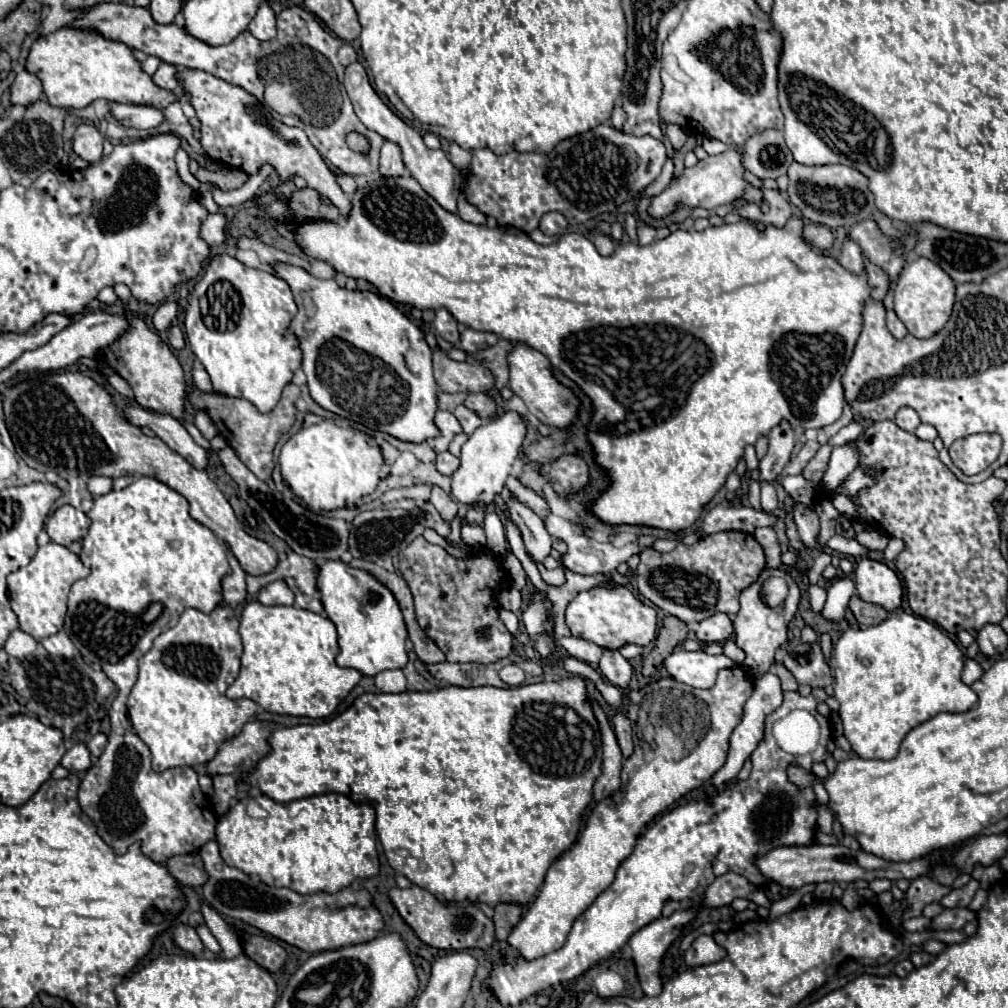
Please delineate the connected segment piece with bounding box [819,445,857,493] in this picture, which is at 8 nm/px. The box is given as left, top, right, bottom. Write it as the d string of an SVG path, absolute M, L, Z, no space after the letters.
M851 445L835 447L827 465L827 471L823 473L823 479L819 483L821 493L831 493L839 487L839 483L857 467L857 451Z

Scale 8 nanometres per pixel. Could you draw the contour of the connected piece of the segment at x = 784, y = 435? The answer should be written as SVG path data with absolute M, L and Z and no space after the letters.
M781 423L769 433L769 451L759 461L759 481L775 481L783 467L787 465L793 451L795 433L789 423Z

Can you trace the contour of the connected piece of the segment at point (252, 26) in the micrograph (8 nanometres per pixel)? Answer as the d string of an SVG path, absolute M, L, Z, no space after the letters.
M261 3L257 9L257 15L253 17L253 21L249 23L249 31L253 37L257 37L259 41L269 41L275 37L275 13L269 7L269 3Z

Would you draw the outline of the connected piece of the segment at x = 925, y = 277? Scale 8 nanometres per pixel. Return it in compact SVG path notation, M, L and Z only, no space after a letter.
M917 257L903 267L893 295L895 295L895 313L907 327L907 333L917 339L931 339L933 335L937 335L937 331L941 331L941 327L951 317L955 303L955 283L933 261Z

